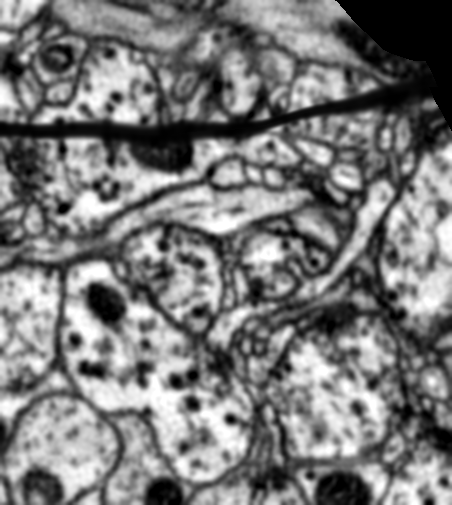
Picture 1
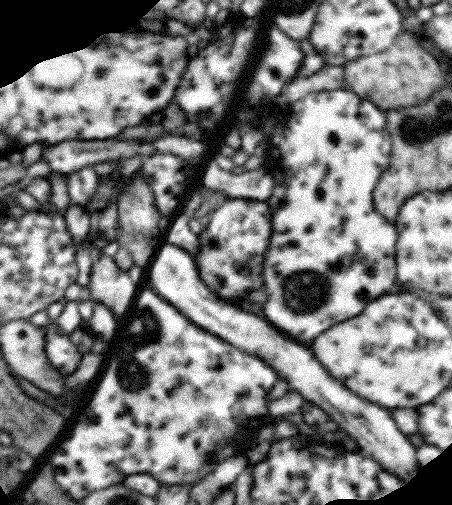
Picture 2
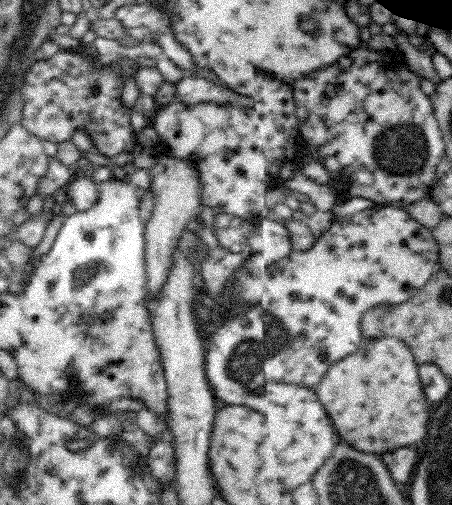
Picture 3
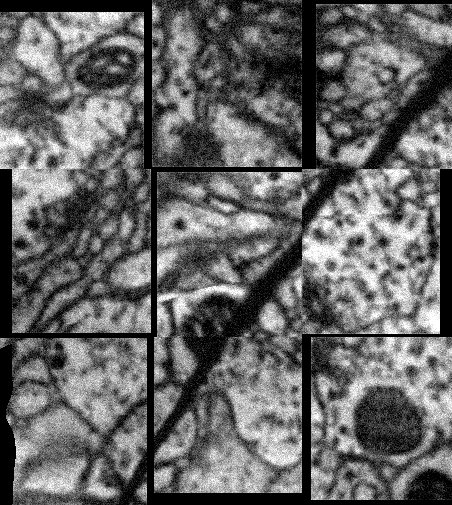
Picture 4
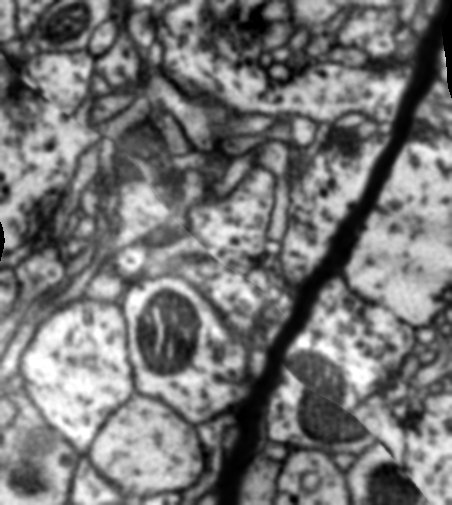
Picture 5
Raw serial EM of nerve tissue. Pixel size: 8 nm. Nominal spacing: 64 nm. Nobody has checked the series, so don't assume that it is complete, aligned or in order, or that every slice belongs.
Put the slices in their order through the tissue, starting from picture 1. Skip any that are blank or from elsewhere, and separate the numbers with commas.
1, 2, 3, 4, 5

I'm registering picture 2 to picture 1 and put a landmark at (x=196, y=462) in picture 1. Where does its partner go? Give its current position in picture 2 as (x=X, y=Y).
(x=369, y=131)

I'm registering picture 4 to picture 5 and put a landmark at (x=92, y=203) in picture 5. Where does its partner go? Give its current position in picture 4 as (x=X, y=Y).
(x=118, y=207)

